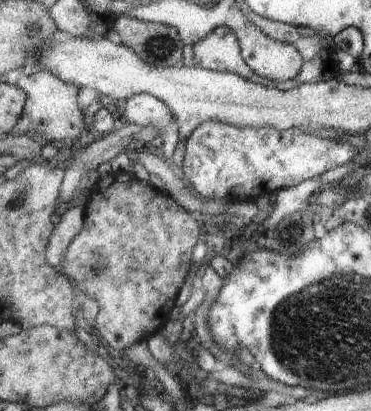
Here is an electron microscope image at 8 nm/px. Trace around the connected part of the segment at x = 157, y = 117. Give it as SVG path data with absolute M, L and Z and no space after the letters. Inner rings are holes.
M137 94L125 100L124 118L126 122L139 127L155 127L163 140L162 147L170 157L178 142L178 125L169 109L149 94Z

